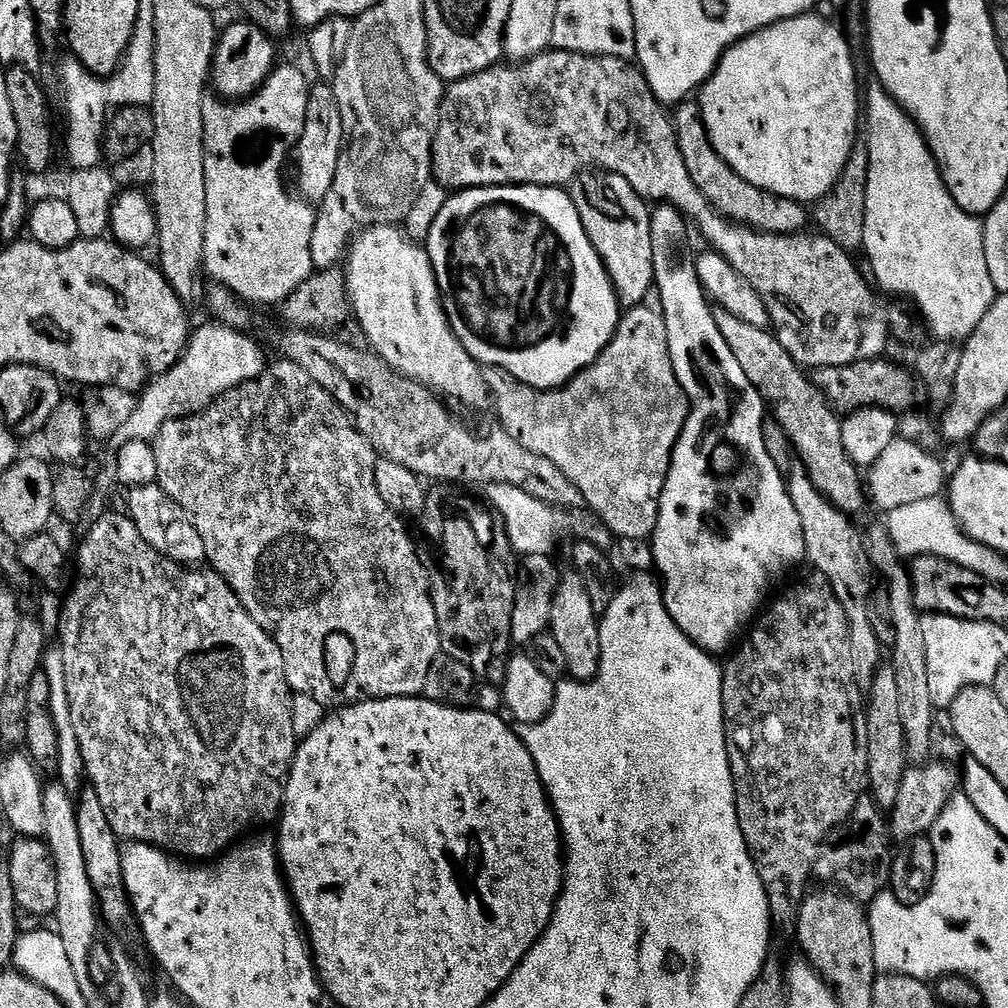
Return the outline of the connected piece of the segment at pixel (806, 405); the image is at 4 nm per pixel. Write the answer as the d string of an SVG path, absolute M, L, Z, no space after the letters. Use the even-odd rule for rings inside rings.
M717 307L714 311L714 322L718 322L718 330L722 333L722 338L726 338L726 346L734 353L734 359L737 360L738 366L742 366L746 378L758 390L758 394L764 399L765 405L770 409L770 416L776 419L778 427L784 431L786 439L792 443L792 448L796 451L795 459L804 467L810 482L818 486L818 490L823 496L832 503L840 512L845 512L848 517L856 518L866 504L866 484L862 479L861 469L846 454L842 446L842 420L838 415L832 403L814 386L811 375L801 365L796 363L790 354L786 354L786 346L778 342L775 331L768 328L759 328L750 326L750 322L742 322L742 318L734 318L725 308Z

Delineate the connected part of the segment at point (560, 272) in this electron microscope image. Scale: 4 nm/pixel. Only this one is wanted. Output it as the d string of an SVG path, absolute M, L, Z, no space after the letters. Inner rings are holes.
M517 184L503 188L466 188L449 195L446 206L442 206L442 214L434 218L431 230L426 237L428 257L436 275L436 285L440 291L440 303L448 315L454 334L462 342L462 346L474 357L476 363L489 368L504 368L514 378L535 388L562 388L569 380L584 368L591 366L602 354L604 347L616 335L616 327L620 325L622 309L620 299L616 296L614 286L604 268L604 261L594 250L590 238L586 238L586 230L582 226L582 218L574 206L571 195L563 187L539 188L536 184Z

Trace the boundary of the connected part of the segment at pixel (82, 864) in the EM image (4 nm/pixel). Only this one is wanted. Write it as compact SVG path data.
M59 782L44 784L44 809L46 826L43 839L52 852L56 873L58 874L58 906L54 913L54 931L62 938L64 949L70 958L70 967L74 969L74 978L82 986L82 994L90 1002L96 1002L102 994L90 978L89 959L91 948L98 943L96 931L102 928L102 921L96 907L94 886L90 886L90 874L86 874L86 858L82 854L82 838L78 835L76 803L69 789Z

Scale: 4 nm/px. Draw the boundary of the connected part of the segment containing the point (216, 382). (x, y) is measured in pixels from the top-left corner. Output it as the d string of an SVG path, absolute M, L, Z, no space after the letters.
M219 322L207 323L189 335L188 347L180 355L179 362L166 370L166 374L150 381L148 387L139 393L134 414L121 426L118 434L114 434L111 441L113 445L121 446L139 440L151 442L166 422L198 414L210 407L222 394L257 380L263 374L266 359L258 341L251 340L247 331Z

